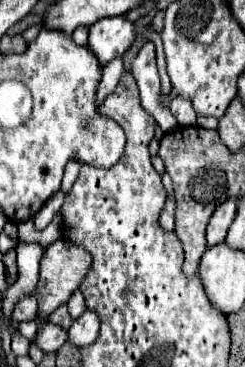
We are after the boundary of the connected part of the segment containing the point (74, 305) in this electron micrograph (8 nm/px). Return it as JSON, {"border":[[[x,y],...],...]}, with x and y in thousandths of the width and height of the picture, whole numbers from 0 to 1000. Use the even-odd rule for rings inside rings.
{"border":[[[310,793],[286,820],[278,820],[278,842],[286,842],[286,858],[294,869],[318,869],[343,847],[351,847],[351,826],[343,826],[343,804],[327,793]]]}

